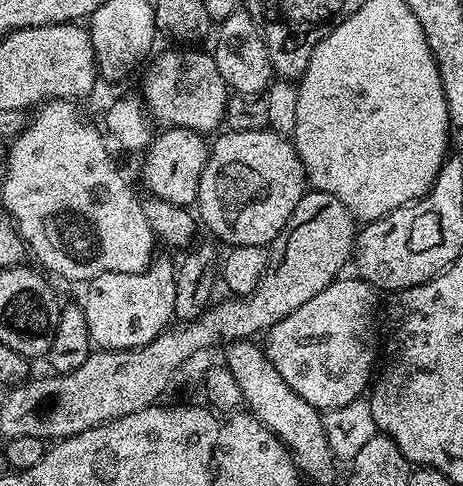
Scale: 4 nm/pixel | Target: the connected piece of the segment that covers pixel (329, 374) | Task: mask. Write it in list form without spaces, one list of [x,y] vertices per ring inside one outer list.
[[[337,278],[322,294],[314,294],[310,302],[298,306],[294,314],[286,314],[266,333],[266,351],[274,370],[286,378],[286,386],[294,394],[321,410],[341,408],[361,399],[378,364],[377,289],[359,278],[344,279]]]

